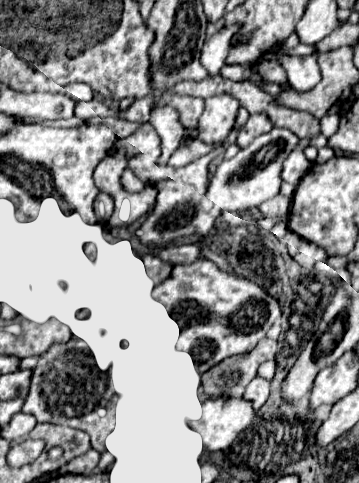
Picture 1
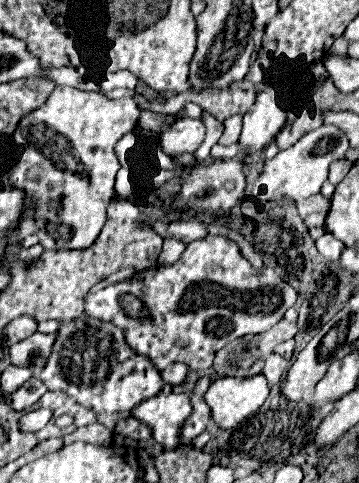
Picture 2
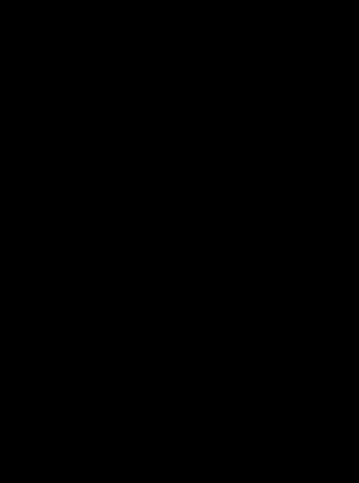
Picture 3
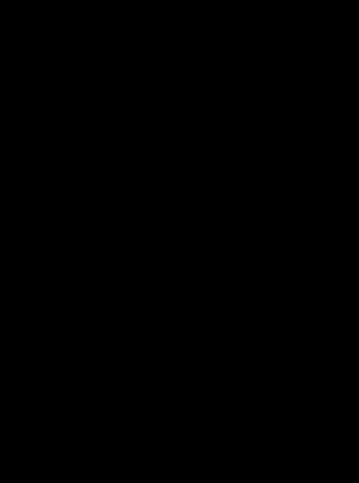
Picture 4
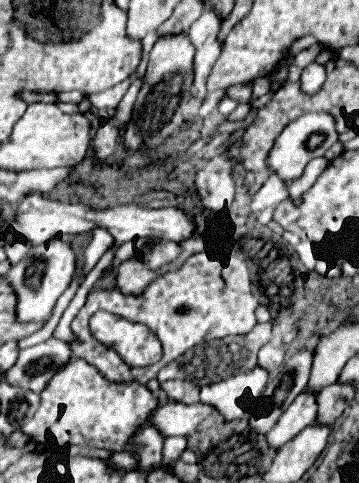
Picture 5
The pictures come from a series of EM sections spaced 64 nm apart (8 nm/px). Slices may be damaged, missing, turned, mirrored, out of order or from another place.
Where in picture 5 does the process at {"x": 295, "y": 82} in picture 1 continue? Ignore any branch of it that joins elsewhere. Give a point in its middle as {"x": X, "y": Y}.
{"x": 313, "y": 79}

